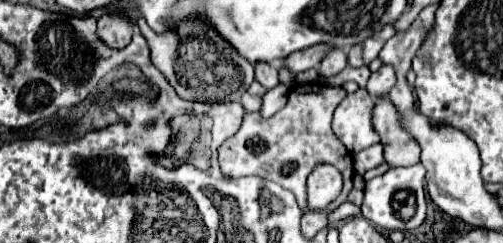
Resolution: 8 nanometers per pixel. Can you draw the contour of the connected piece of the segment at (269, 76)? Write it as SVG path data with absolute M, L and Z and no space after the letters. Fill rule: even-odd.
M257 61L255 63L255 79L265 85L267 89L275 87L279 83L279 71L275 65L269 65L269 63L263 63L263 61Z

